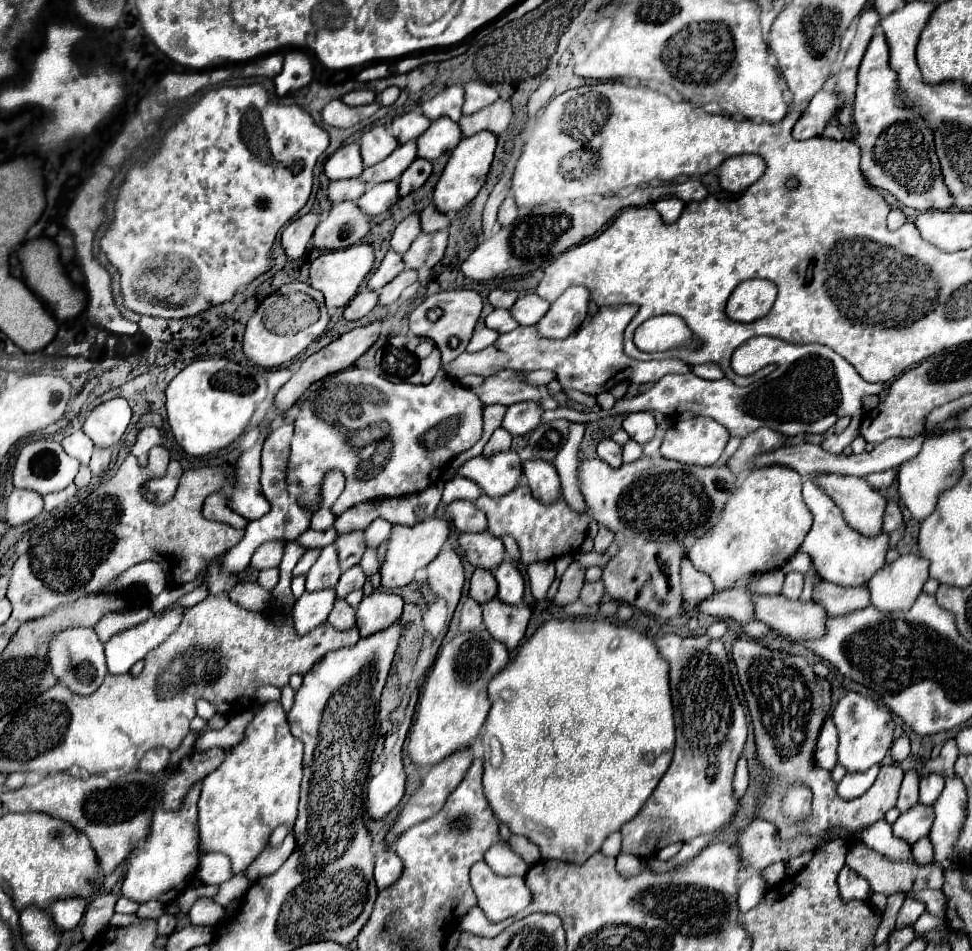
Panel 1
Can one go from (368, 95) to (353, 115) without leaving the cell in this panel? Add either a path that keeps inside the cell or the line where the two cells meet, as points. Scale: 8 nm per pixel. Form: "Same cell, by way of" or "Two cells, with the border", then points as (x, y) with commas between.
Two cells, with the border (342, 98), (342, 101), (344, 103), (347, 103), (352, 107), (367, 105), (373, 103), (375, 100), (378, 99)

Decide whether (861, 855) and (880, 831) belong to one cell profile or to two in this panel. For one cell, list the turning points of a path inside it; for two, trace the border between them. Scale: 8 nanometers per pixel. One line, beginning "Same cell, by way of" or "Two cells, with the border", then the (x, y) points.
Two cells, with the border (860, 841), (864, 842), (870, 849), (876, 851), (876, 853), (880, 853), (880, 855), (887, 857), (890, 861), (906, 863), (915, 862)

